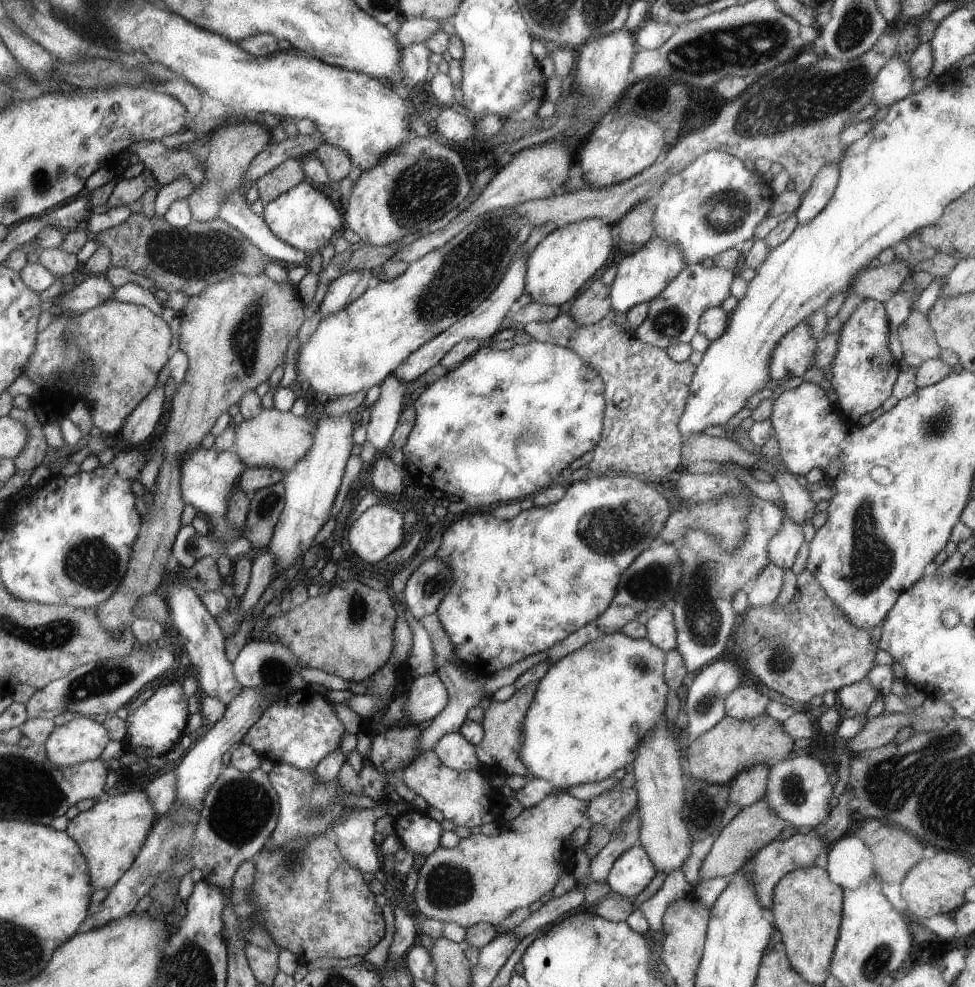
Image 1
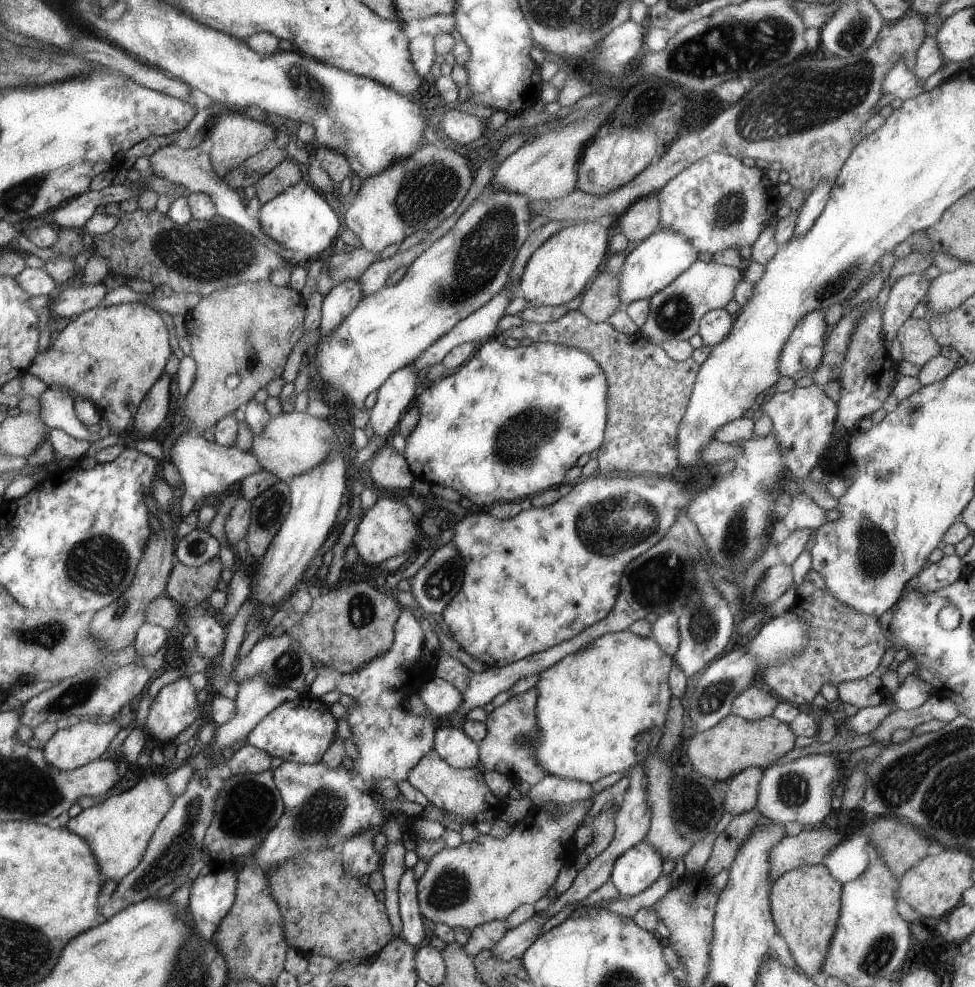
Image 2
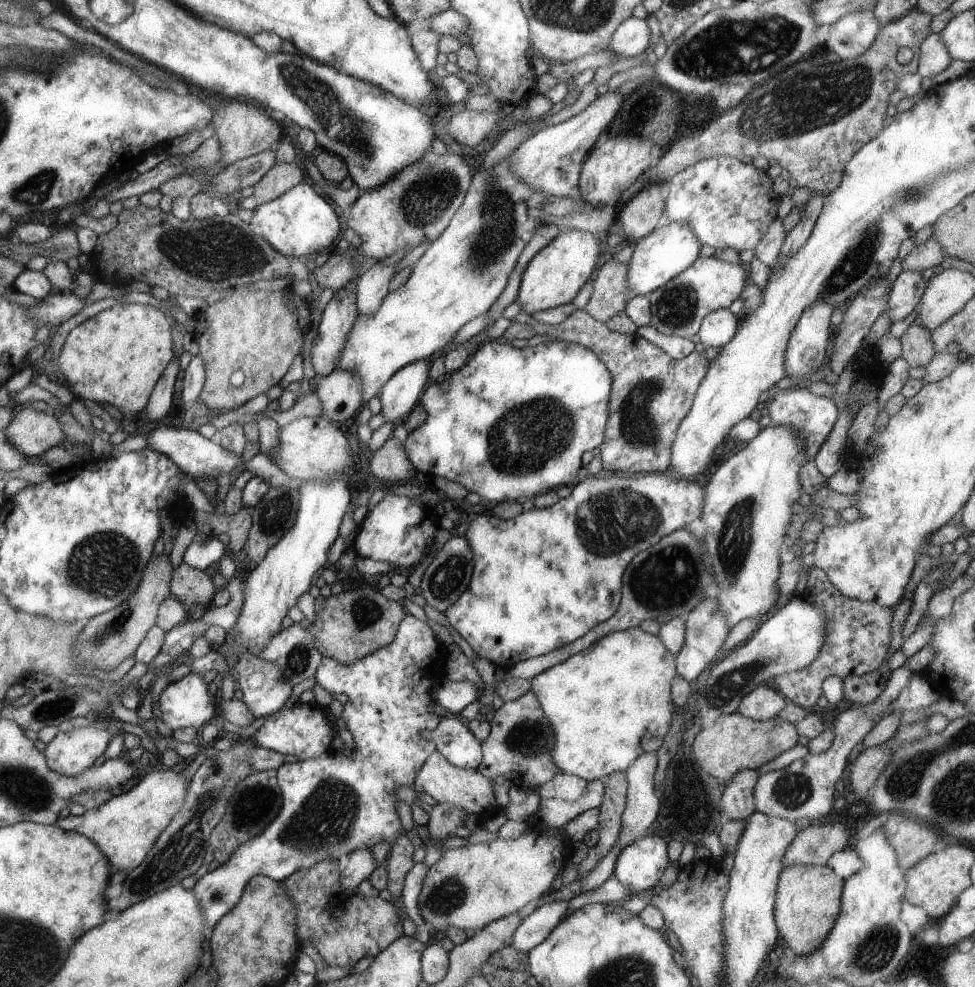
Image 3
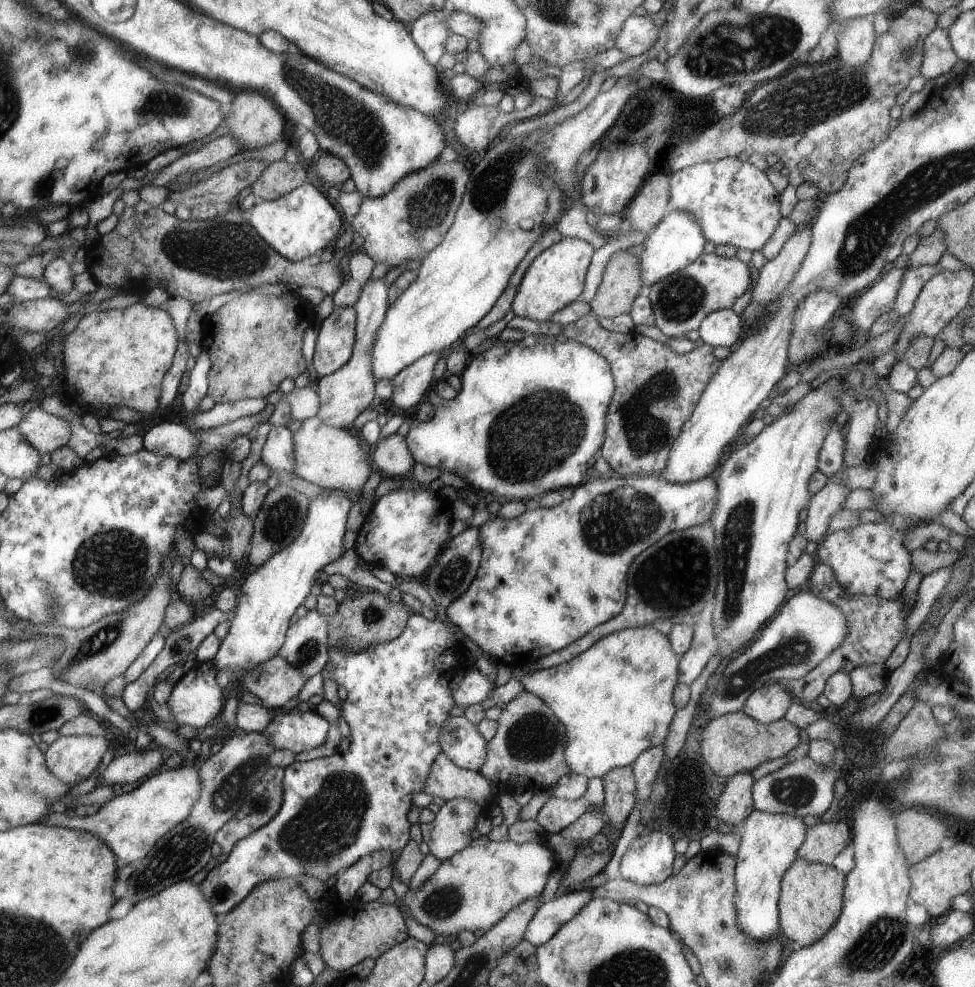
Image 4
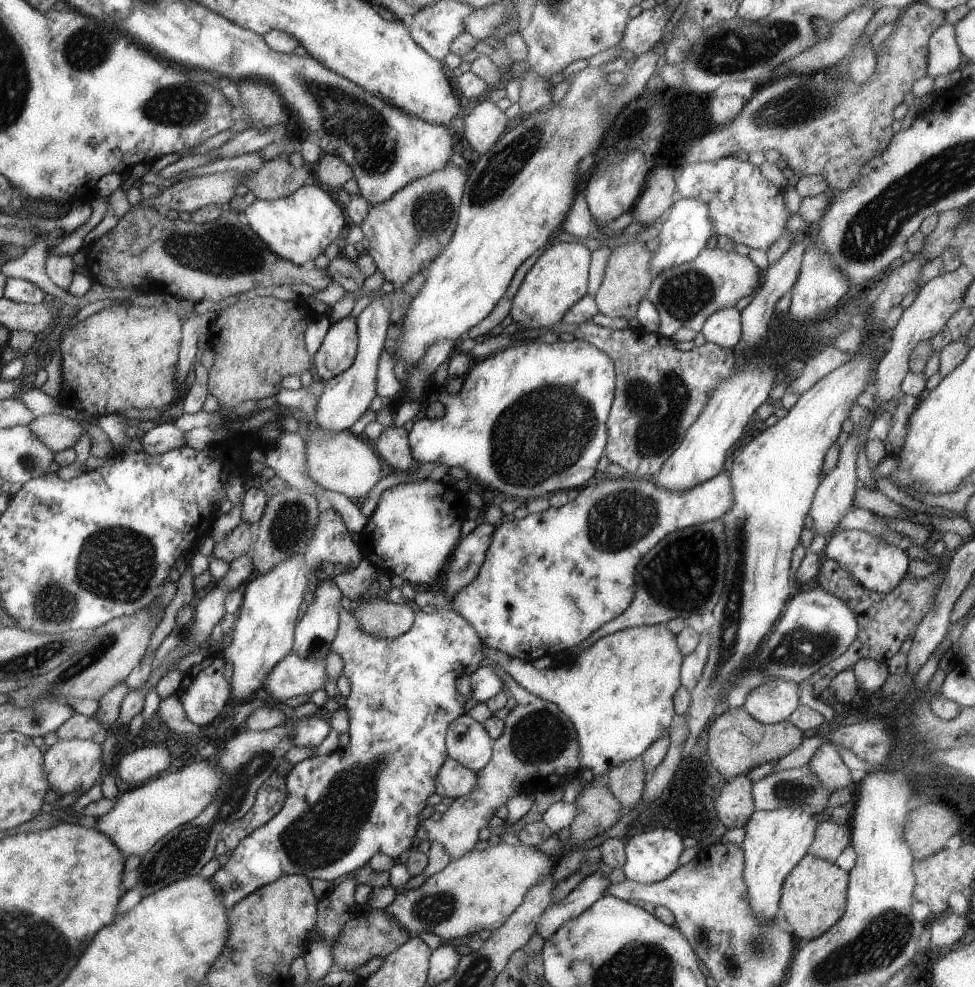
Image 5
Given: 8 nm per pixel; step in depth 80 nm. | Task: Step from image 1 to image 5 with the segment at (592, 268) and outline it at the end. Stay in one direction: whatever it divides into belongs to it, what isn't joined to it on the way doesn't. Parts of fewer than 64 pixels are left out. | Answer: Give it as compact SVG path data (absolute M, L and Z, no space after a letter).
M578 239L568 243L554 242L542 251L512 299L510 316L513 322L521 325L522 329L551 328L562 322L570 308L585 298L590 250L582 243Z

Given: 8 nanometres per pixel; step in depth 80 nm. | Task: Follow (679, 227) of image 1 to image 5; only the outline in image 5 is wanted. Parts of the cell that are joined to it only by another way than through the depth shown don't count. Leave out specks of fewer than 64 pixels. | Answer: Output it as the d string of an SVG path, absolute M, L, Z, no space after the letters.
M732 156L714 162L680 164L677 189L680 198L696 197L709 204L714 235L726 235L748 248L767 251L789 227L791 212L786 208L783 190L770 182L759 168Z

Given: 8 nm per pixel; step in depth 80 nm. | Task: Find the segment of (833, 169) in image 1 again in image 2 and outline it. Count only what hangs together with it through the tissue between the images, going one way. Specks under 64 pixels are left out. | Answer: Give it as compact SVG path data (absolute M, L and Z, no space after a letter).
M824 180L818 183L818 186L808 194L802 208L798 211L792 238L806 236L806 233L814 226L816 219L822 214L822 209L826 206L831 188L832 185Z

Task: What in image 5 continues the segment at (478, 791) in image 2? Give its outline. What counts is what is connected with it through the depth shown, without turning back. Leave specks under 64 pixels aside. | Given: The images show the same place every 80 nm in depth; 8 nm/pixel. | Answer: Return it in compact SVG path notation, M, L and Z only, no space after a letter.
M448 758L441 766L437 776L437 792L444 797L455 798L466 796L477 785L478 775L462 766L453 758Z

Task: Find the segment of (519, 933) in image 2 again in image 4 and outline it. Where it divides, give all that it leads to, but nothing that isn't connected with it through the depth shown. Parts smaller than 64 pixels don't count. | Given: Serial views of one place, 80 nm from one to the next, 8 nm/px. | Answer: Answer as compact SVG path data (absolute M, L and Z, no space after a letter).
M582 888L581 890L575 890L572 892L568 892L567 894L556 897L553 902L546 902L541 908L539 908L536 915L533 916L533 920L527 927L527 931L525 932L525 940L537 946L537 948L548 942L556 931L564 924L568 923L569 920L572 920L574 916L578 914L582 910L582 908L586 907L589 902L594 899L593 898L593 890L592 888Z

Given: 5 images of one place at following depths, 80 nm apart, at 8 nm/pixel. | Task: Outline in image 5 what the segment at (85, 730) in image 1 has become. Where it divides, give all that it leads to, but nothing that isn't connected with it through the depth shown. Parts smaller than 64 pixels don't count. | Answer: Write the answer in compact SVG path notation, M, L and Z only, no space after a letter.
M58 739L56 744L49 746L45 754L46 776L59 798L77 792L77 790L82 796L100 780L103 752L101 745L89 740Z

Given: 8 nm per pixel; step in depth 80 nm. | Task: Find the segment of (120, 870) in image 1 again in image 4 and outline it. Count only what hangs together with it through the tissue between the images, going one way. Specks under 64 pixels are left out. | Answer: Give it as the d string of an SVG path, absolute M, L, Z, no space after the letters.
M179 766L150 775L141 786L132 792L116 795L94 815L78 817L72 813L50 813L38 824L91 832L106 843L125 866L144 859L162 836L188 819L195 803L201 798L201 792L201 772L194 766Z

